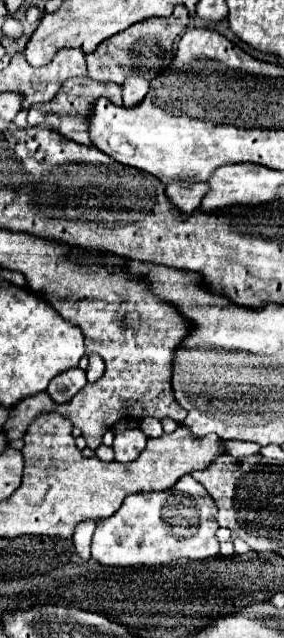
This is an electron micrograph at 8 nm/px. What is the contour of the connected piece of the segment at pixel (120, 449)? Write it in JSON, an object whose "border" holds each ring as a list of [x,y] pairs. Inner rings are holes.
{"border":[[[131,429],[115,435],[113,441],[113,451],[115,451],[115,461],[119,463],[129,463],[139,457],[139,453],[145,449],[147,435],[141,429]]]}

